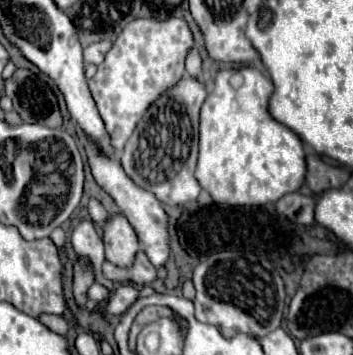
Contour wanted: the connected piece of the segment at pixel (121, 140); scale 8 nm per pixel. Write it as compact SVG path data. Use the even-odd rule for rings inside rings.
M177 17L165 21L135 19L117 35L105 61L99 65L97 75L89 79L89 89L117 153L123 151L147 105L185 75L185 55L191 45L193 35L187 23Z

